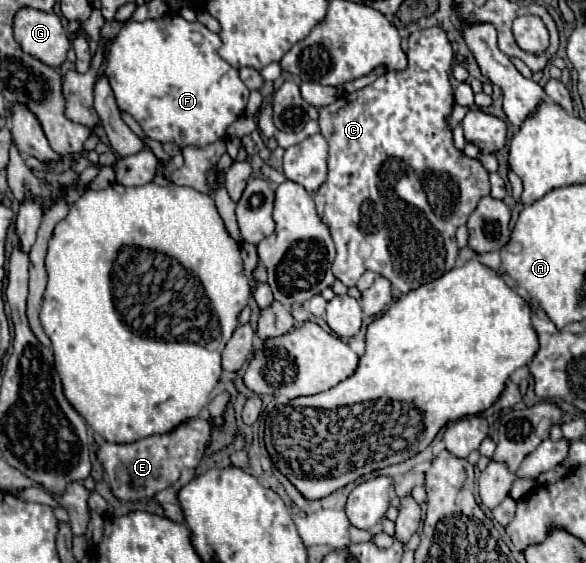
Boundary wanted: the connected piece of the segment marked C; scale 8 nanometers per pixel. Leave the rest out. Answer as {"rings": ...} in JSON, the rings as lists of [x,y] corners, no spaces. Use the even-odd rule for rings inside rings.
{"rings":[[[439,27],[419,29],[419,31],[411,33],[407,57],[409,57],[409,65],[405,71],[389,71],[389,73],[377,77],[367,87],[353,91],[353,93],[345,93],[341,97],[337,97],[335,103],[319,109],[319,123],[323,123],[323,135],[329,143],[329,175],[327,175],[327,181],[321,185],[321,189],[313,195],[313,201],[317,207],[317,215],[321,217],[321,221],[325,221],[325,225],[329,225],[329,235],[333,237],[333,243],[337,249],[337,255],[333,261],[333,275],[337,279],[341,279],[347,287],[355,287],[357,279],[365,273],[365,269],[371,269],[371,271],[387,277],[399,293],[409,293],[409,291],[445,275],[447,271],[451,271],[455,267],[455,259],[459,253],[459,247],[455,241],[457,227],[465,225],[469,215],[477,207],[479,199],[489,195],[489,171],[483,167],[483,163],[477,157],[471,159],[453,145],[453,133],[447,125],[447,117],[455,105],[453,87],[449,83],[449,67],[451,67],[451,59],[453,59],[453,49],[451,49],[447,35]]]}

